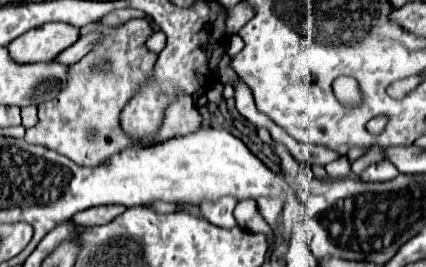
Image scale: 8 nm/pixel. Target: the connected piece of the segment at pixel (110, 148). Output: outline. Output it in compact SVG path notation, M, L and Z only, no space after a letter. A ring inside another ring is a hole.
M131 19L117 29L105 29L99 23L91 23L81 29L81 35L89 31L103 33L103 43L87 53L79 63L71 65L71 87L67 91L61 91L55 99L39 105L39 123L27 129L25 135L27 143L53 149L83 167L95 167L97 163L105 163L107 157L139 144L139 141L121 131L121 127L117 125L117 113L121 113L127 99L135 95L141 79L147 77L149 69L157 59L157 55L145 47L145 39L153 33L147 19ZM89 131L97 133L95 141L87 141Z

